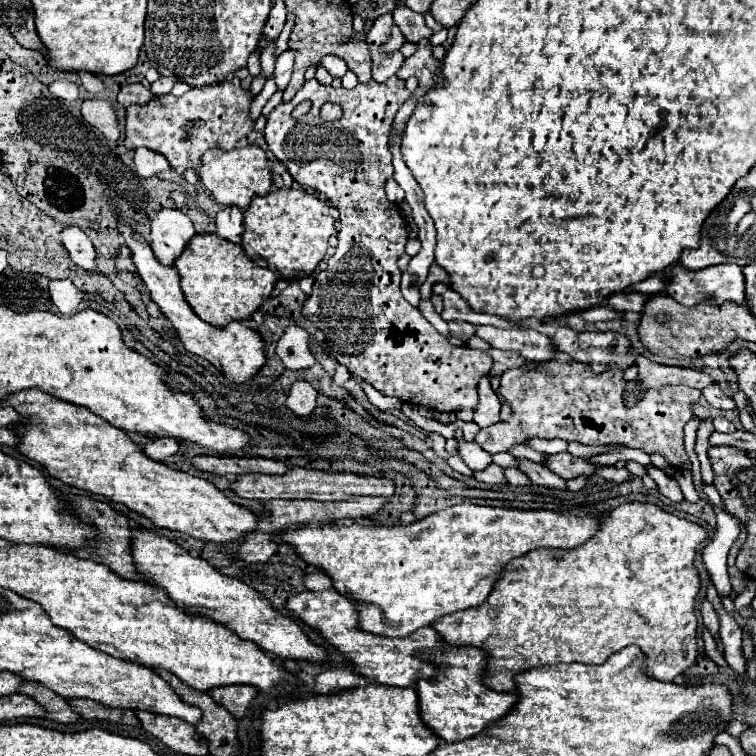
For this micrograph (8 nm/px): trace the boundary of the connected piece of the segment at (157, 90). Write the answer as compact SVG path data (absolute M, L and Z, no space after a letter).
M159 77L155 83L151 83L151 93L153 93L153 95L165 95L165 93L171 93L175 81L177 81L175 77Z

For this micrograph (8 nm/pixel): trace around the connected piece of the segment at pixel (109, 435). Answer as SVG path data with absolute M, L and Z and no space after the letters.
M37 389L13 393L1 403L15 407L15 411L23 415L25 429L17 433L21 439L19 451L67 485L123 503L127 509L151 519L157 527L181 531L201 541L229 543L257 529L257 517L251 509L233 503L207 479L153 461L125 431L119 431L85 407L61 401Z

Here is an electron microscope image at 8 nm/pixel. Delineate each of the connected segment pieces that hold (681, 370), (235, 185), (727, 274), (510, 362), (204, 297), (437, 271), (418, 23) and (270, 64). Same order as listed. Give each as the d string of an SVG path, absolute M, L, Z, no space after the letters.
M637 355L637 369L639 369L639 383L645 387L663 387L663 385L689 385L695 389L703 389L713 379L709 379L707 373L687 369L687 367L671 367L671 365L659 365L649 361L643 355Z
M245 145L231 151L219 151L211 147L203 155L203 161L195 171L201 183L211 191L215 201L221 205L235 205L247 209L255 195L267 195L271 191L271 169L267 167L265 151L257 145Z
M673 265L671 271L667 273L667 283L665 283L667 295L677 299L679 303L691 307L701 301L711 301L711 303L745 303L745 279L741 273L741 267L735 265L715 265L715 267L705 267L703 271L691 271L681 265Z
M489 349L487 353L493 359L493 371L489 373L489 377L499 377L503 371L507 371L511 367L519 367L521 363L525 363L525 359L521 355L509 355L509 353L503 353L499 349Z
M215 233L193 237L185 251L175 259L181 277L181 289L191 309L211 325L223 327L231 319L249 319L257 307L271 295L277 275L269 267L251 261L239 243L227 243Z
M433 263L433 265L431 265L431 271L429 271L429 277L427 277L427 281L425 281L425 285L433 285L433 283L437 283L437 281L451 285L449 275L447 275L439 265L435 265L435 263Z
M407 5L393 9L393 21L403 31L405 39L411 43L417 43L417 41L433 35L433 31L425 25L425 15L409 9Z
M267 39L261 51L261 73L265 77L273 75L273 67L275 67L275 47L277 47L277 39Z

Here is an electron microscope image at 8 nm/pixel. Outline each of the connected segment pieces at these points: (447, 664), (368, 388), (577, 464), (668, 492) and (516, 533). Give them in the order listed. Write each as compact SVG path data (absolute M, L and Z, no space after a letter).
M459 647L451 651L435 651L433 661L443 661L439 675L417 683L421 719L447 743L463 741L483 733L491 723L503 719L517 703L515 693L499 693L485 685L487 653L479 647Z
M361 383L361 387L363 387L363 391L365 391L365 395L369 397L369 401L377 407L377 409L381 409L381 411L391 411L391 409L401 409L401 401L397 399L397 397L387 397L387 395L381 395L371 383Z
M569 451L555 453L555 455L545 455L545 463L543 465L549 467L553 473L557 473L563 479L573 479L577 475L589 477L595 471L595 465L587 463L585 459L573 457Z
M647 465L645 469L647 469L647 475L657 483L659 491L665 497L669 497L673 503L683 501L683 493L681 493L681 489L679 489L679 485L677 485L677 481L673 477L669 477L665 471L661 471L659 467L653 467L653 465Z
M459 503L459 505L451 505L447 509L441 509L437 513L431 513L425 519L413 521L411 525L359 525L359 523L351 523L351 525L301 525L297 529L287 529L283 533L283 541L293 545L295 551L311 565L317 565L321 569L327 571L327 575L333 579L333 587L343 593L349 595L355 601L355 607L359 611L359 627L363 627L363 631L375 633L375 635L387 635L387 637L405 637L411 635L413 631L417 631L419 627L427 627L433 621L451 615L455 611L463 611L463 609L471 609L471 607L479 607L483 601L487 601L487 595L491 593L491 587L495 585L495 579L499 579L499 575L503 573L503 567L507 563L511 563L511 559L517 559L519 555L525 555L533 549L539 547L563 547L563 549L571 549L577 547L581 543L585 543L587 539L591 539L599 525L603 523L605 515L585 515L585 517L577 517L577 515L561 515L555 511L547 511L547 509L515 509L515 507L489 507L489 505L477 505L477 503Z

